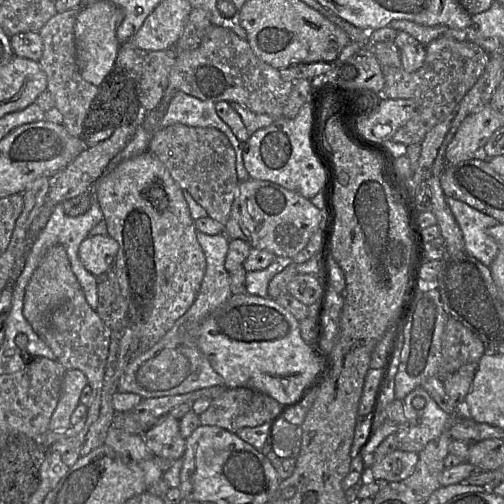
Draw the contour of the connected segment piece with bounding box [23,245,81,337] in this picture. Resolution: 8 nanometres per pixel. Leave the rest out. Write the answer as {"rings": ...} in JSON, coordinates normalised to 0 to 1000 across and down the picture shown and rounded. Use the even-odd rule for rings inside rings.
{"rings":[[[107,486],[89,502],[52,569],[46,625],[67,657],[85,669],[103,617],[141,595],[159,573],[161,567],[143,538],[131,494],[123,486]]]}

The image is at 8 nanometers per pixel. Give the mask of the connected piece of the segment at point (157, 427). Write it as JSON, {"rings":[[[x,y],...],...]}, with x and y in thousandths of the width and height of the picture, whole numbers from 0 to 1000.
{"rings":[[[323,825],[286,861],[296,893],[312,907],[331,913],[361,909],[369,891],[369,871],[357,861],[355,831]]]}

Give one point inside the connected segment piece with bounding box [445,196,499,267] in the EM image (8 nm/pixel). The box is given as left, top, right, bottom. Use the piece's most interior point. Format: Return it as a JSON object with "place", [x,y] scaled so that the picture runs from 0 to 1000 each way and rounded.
{"place":[938,442]}

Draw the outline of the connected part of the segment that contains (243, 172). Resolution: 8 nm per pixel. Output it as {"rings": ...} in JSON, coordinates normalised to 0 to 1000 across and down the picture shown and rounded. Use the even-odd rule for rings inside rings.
{"rings":[[[347,183],[319,240],[325,254],[343,246],[365,246],[379,252],[423,252],[448,268],[468,304],[468,339],[474,361],[496,355],[482,319],[482,288],[458,254],[433,230],[427,204],[399,198],[365,183]]]}

